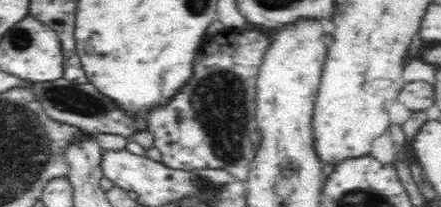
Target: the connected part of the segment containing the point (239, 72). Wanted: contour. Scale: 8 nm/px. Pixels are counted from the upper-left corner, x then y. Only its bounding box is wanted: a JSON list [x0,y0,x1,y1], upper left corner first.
[150,28,270,183]

